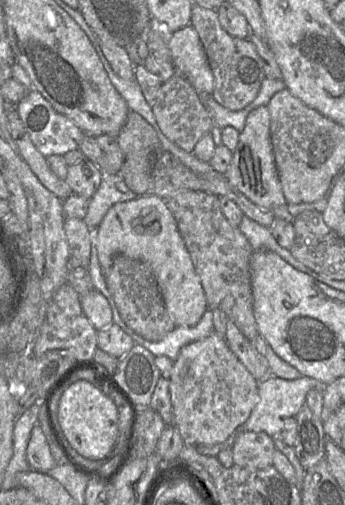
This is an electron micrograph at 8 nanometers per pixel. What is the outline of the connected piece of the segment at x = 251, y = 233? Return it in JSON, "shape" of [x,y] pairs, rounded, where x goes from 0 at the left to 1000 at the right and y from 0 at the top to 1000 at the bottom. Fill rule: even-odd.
{"shape":[[[707,426],[693,453],[719,473],[736,497],[780,495],[797,499],[861,535],[904,547],[907,535],[864,517],[835,493],[812,487],[780,450],[768,450]]]}

